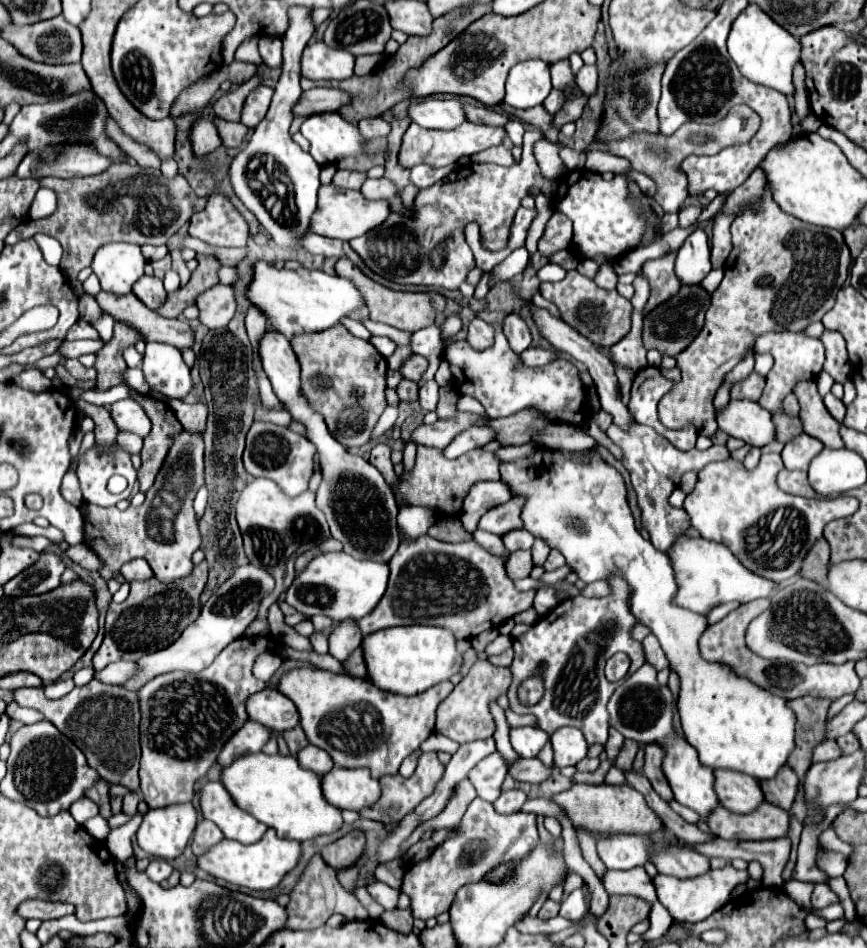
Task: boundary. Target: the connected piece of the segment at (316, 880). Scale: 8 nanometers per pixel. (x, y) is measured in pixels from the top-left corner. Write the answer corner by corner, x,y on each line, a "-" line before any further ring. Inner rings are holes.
314,854
306,864
294,890
290,892
290,902
286,906
286,912
288,912
288,922
284,924
284,928
288,930
312,930
324,926
332,914
344,914
348,920
368,920
368,912
364,910
364,906
340,886
336,872
322,860
320,854

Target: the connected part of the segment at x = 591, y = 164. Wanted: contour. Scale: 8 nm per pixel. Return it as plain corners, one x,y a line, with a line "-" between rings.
588,152
586,168
592,172
614,172
624,174
630,168
630,162
626,158
616,158
614,154
604,152

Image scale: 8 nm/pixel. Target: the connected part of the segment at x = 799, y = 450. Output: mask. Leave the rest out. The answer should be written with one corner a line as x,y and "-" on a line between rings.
808,434
796,436
782,450
782,462
788,470
808,470
812,458
824,448
824,444

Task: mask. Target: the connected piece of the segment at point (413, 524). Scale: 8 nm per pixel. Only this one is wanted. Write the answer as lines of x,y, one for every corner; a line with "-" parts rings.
426,506
406,508
406,510
400,510
400,514
398,514
398,526
408,540
414,540
414,538
426,534
428,528
436,524
436,520
438,520
436,510
426,508

